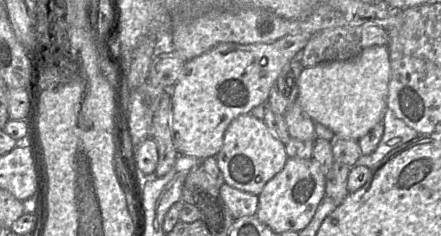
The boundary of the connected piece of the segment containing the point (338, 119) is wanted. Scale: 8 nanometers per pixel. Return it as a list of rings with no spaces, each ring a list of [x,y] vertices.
[[[371,46],[346,61],[329,61],[304,68],[298,81],[296,101],[314,121],[334,134],[359,140],[383,121],[387,109],[390,59],[387,46]]]

